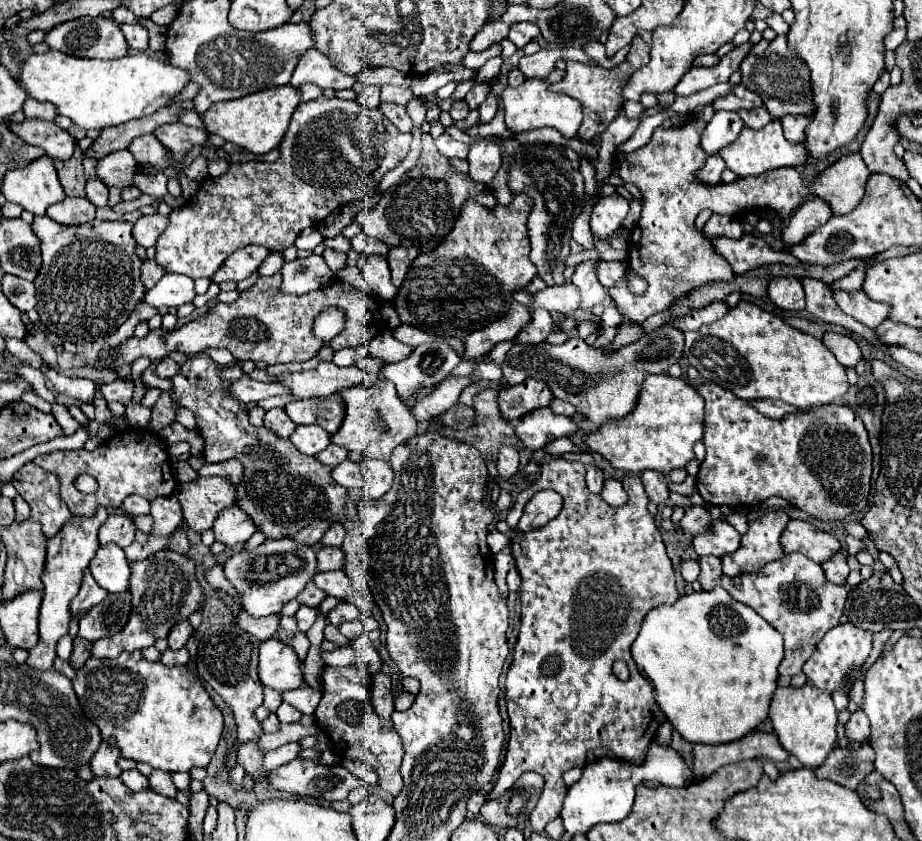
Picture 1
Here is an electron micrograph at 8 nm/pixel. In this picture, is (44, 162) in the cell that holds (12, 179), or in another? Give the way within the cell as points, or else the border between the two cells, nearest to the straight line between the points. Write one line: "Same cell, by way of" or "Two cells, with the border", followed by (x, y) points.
Same cell, by way of (26, 182)

